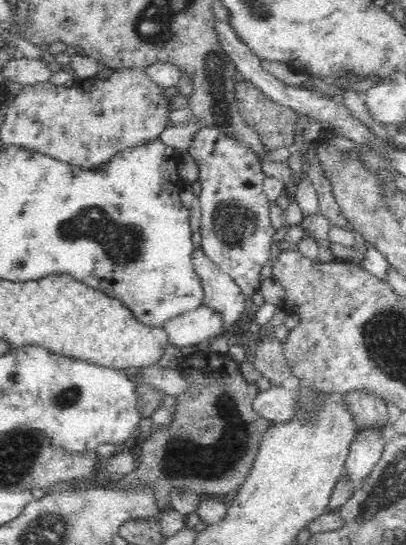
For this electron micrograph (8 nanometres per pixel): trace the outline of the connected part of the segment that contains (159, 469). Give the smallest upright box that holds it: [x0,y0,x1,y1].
[112,349,274,509]

